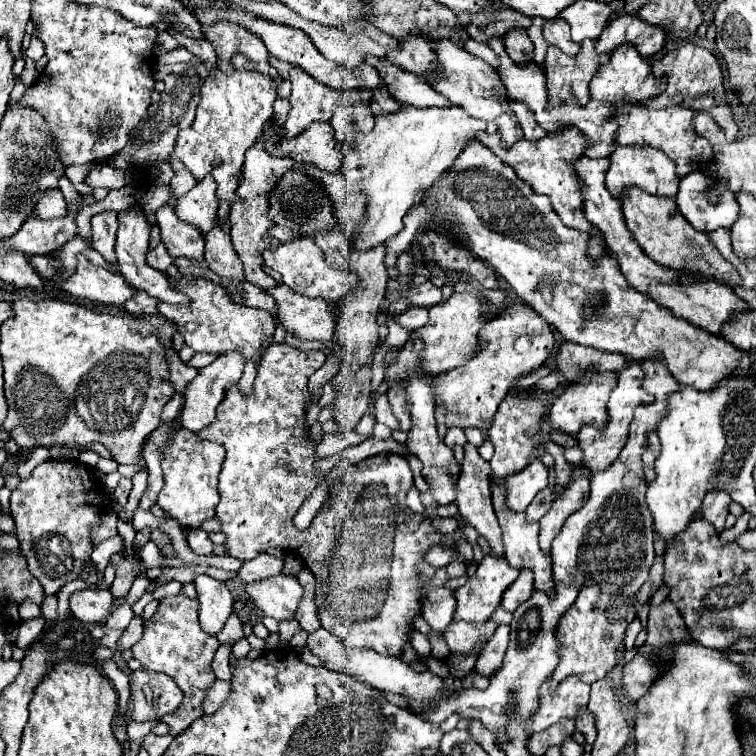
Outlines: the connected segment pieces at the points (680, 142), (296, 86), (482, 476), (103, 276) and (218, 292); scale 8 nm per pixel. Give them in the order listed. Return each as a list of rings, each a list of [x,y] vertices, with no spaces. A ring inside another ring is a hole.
[[[615,104],[615,120],[619,124],[617,130],[617,144],[629,146],[653,146],[667,154],[676,165],[676,173],[679,178],[691,174],[693,170],[701,170],[703,164],[709,164],[713,160],[711,144],[705,138],[699,138],[693,128],[693,116],[695,112],[683,106],[671,106],[667,110],[651,110],[641,104]]]
[[[293,68],[289,72],[291,84],[293,84],[293,92],[291,92],[291,112],[287,116],[285,122],[285,134],[287,138],[295,138],[301,134],[301,130],[309,128],[309,124],[313,122],[329,122],[333,112],[343,106],[343,104],[365,104],[367,98],[371,96],[369,90],[361,90],[361,92],[337,92],[325,84],[319,84],[315,78],[311,78],[309,74],[305,74],[301,68]]]
[[[465,444],[465,458],[461,462],[461,478],[457,482],[459,486],[459,496],[457,496],[457,508],[459,508],[459,514],[467,520],[467,524],[471,524],[479,536],[483,536],[489,546],[491,546],[491,552],[493,556],[501,556],[505,558],[505,550],[501,548],[501,528],[497,524],[497,516],[493,512],[493,504],[491,504],[491,490],[489,490],[489,474],[491,474],[491,468],[489,468],[489,462],[483,460],[477,452],[475,446],[471,444]]]
[[[79,256],[77,272],[63,282],[57,282],[59,288],[73,294],[75,298],[87,298],[99,304],[123,306],[129,298],[133,298],[135,290],[125,282],[123,276],[111,274],[105,268],[93,266],[87,258]]]
[[[185,276],[185,280],[171,282],[171,284],[173,284],[173,288],[187,294],[191,298],[191,304],[189,306],[169,306],[165,302],[159,302],[157,308],[159,308],[159,314],[163,314],[169,322],[177,324],[177,330],[183,334],[187,346],[191,346],[195,352],[207,352],[207,354],[215,354],[215,356],[239,352],[245,362],[253,360],[255,364],[259,364],[259,360],[267,348],[267,340],[273,336],[273,332],[277,328],[275,318],[269,312],[233,304],[231,298],[225,294],[225,290],[221,290],[217,284],[213,284],[205,278]]]

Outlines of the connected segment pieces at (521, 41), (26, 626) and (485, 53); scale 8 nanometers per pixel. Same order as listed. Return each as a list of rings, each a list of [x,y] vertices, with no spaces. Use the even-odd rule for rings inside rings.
[[[511,30],[503,38],[505,50],[509,52],[509,58],[515,64],[529,64],[533,60],[533,42],[529,40],[527,32],[523,30]]]
[[[43,617],[22,621],[19,625],[19,633],[15,645],[26,651],[27,647],[40,635],[45,624],[46,619]]]
[[[469,38],[463,43],[463,47],[469,53],[481,58],[487,62],[490,66],[498,69],[500,66],[499,59],[497,55],[491,50],[487,44],[482,42],[477,42],[476,40]]]

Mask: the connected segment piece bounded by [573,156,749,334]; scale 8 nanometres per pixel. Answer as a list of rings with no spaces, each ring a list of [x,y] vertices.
[[[579,158],[573,164],[577,176],[585,182],[583,186],[583,196],[585,196],[585,218],[597,226],[603,232],[605,244],[611,250],[611,254],[617,256],[621,264],[621,272],[629,280],[633,288],[639,292],[649,294],[657,304],[669,308],[677,318],[685,318],[697,328],[703,328],[711,334],[719,334],[721,326],[733,320],[733,314],[737,312],[749,312],[749,306],[727,286],[719,282],[699,282],[699,284],[680,284],[678,277],[681,274],[679,270],[671,270],[665,266],[659,266],[657,262],[649,260],[645,252],[641,252],[639,244],[629,236],[629,228],[625,228],[625,218],[621,216],[621,204],[609,194],[605,188],[605,172],[609,168],[609,158]]]

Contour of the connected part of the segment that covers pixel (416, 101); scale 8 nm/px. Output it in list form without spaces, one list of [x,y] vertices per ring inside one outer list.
[[[373,56],[367,58],[367,62],[377,68],[379,76],[383,78],[383,84],[387,86],[389,94],[399,100],[401,104],[409,104],[415,108],[423,106],[451,106],[445,96],[441,96],[437,90],[433,90],[425,78],[407,74],[399,66],[393,66],[387,60],[377,60]]]

